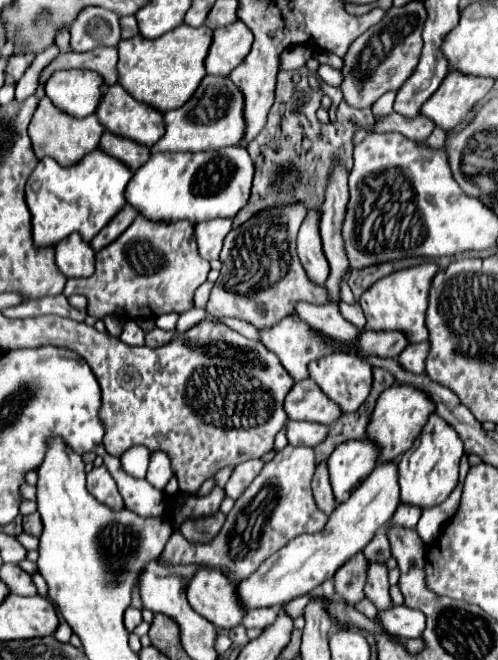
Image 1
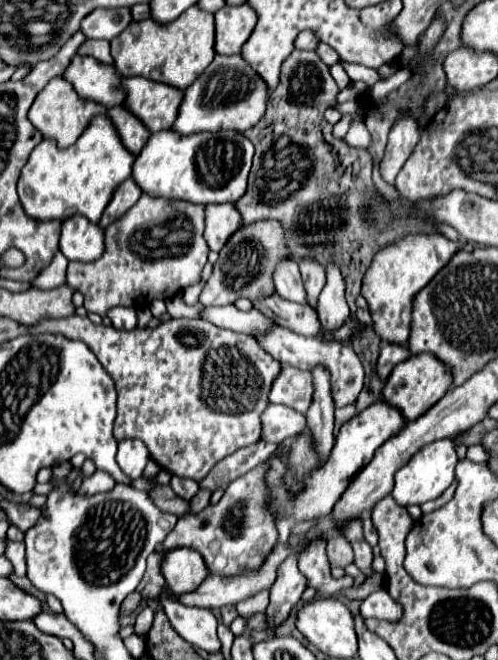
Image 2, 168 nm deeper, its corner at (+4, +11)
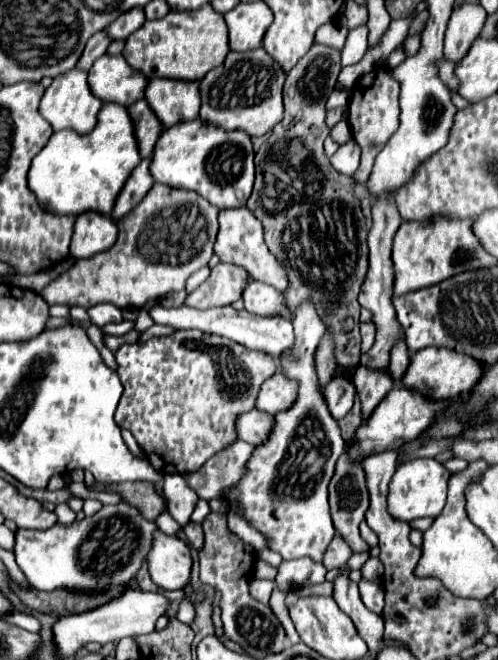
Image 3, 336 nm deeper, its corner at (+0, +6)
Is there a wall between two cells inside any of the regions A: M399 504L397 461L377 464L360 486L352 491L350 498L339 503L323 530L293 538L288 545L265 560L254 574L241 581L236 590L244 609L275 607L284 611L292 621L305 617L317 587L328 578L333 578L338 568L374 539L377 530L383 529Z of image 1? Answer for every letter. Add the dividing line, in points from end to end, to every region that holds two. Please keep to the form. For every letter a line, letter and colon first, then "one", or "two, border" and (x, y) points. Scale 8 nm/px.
A: two, border (313, 594), (308, 592), (303, 595), (297, 595), (283, 603), (280, 608)

